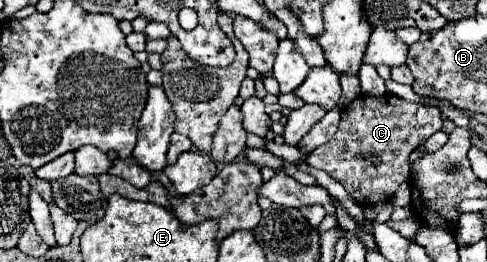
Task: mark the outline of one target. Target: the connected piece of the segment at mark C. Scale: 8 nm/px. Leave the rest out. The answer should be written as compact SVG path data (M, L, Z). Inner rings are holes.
M383 94L379 98L359 96L341 110L337 140L329 140L313 150L307 164L317 170L325 170L331 178L341 182L349 196L361 206L369 206L379 200L387 202L395 190L409 180L409 154L429 136L439 132L441 126L443 118L435 106L407 102L393 94ZM367 154L379 154L381 164L371 164L371 160L365 158Z

